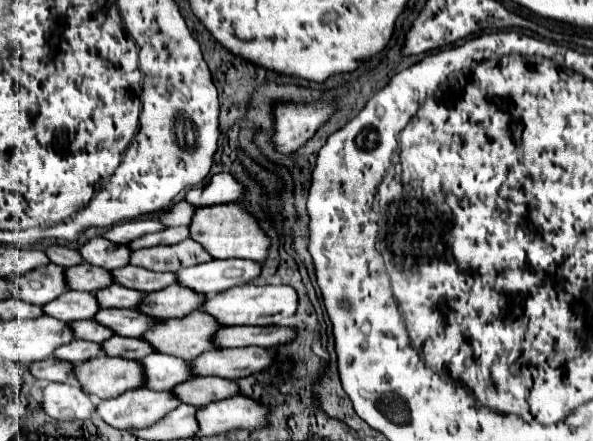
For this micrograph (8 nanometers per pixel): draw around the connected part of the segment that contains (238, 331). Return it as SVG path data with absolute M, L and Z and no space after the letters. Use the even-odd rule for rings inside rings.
M226 326L214 336L220 348L236 346L280 346L296 340L296 328L290 326Z

